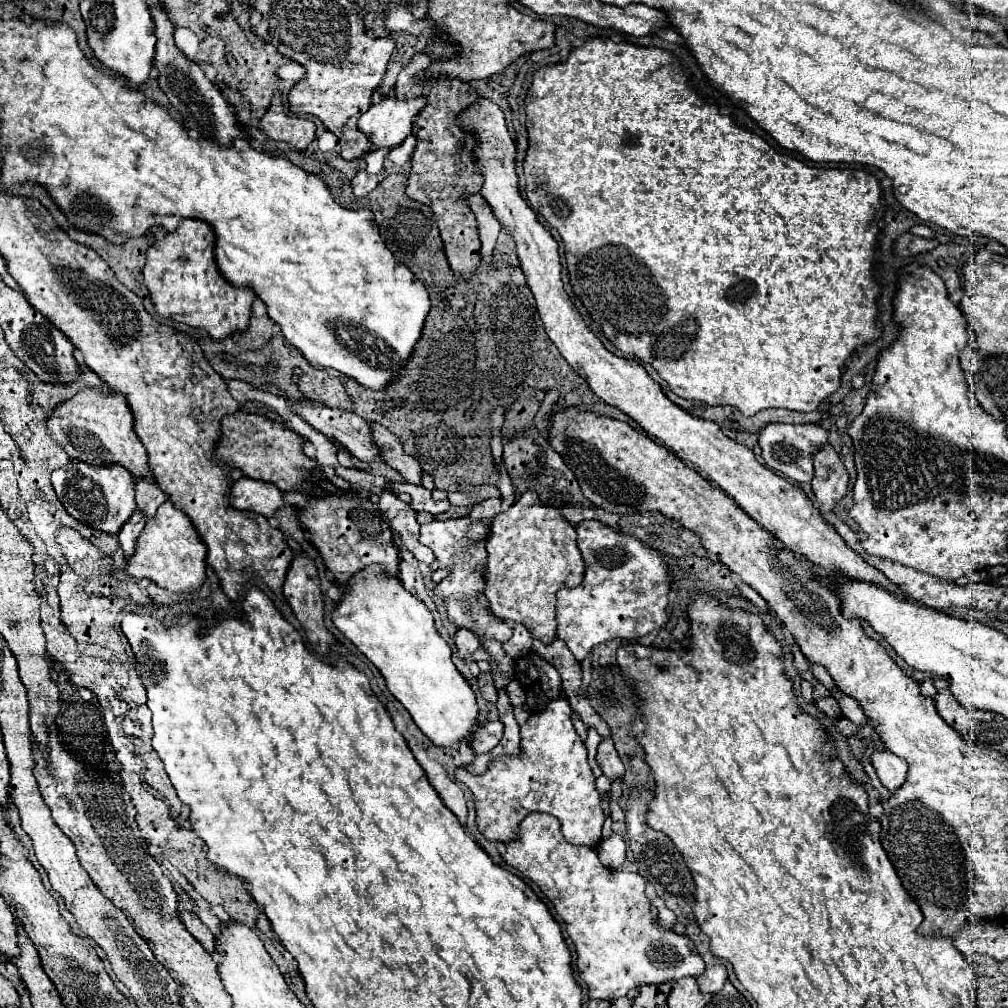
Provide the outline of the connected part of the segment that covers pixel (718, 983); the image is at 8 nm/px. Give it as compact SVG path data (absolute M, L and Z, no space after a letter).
M712 965L706 967L706 971L696 979L702 993L718 993L724 987L724 981L728 979L728 971L724 965Z

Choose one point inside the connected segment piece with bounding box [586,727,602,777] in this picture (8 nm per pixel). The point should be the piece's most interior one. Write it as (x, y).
(593, 739)

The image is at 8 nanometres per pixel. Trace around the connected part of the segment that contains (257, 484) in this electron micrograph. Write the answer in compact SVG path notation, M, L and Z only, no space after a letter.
M240 477L232 485L230 505L242 511L254 511L264 517L272 517L286 505L286 501L276 485L266 481L254 481L250 477Z

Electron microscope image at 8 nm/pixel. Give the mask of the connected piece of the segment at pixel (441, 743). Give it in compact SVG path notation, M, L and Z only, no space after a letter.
M380 565L366 567L364 571L356 573L350 583L350 589L344 593L342 601L332 611L334 625L378 667L378 671L386 679L388 691L408 709L414 723L436 747L452 749L458 743L468 741L468 737L472 737L474 729L478 727L480 707L476 703L470 681L464 679L464 675L452 663L452 647L436 631L428 607L416 597L412 597L402 587L402 583L396 581L396 577L386 577Z

